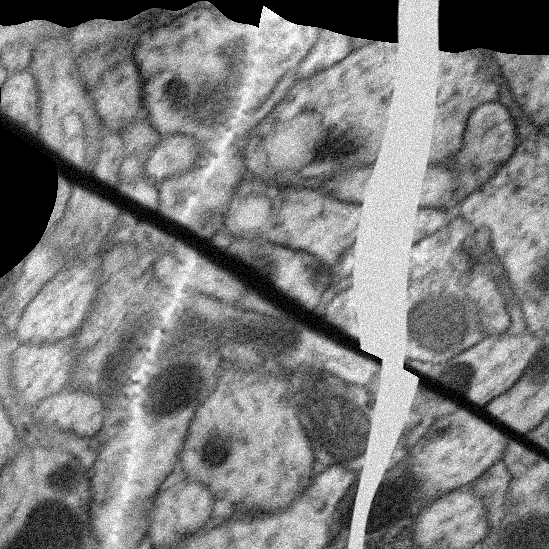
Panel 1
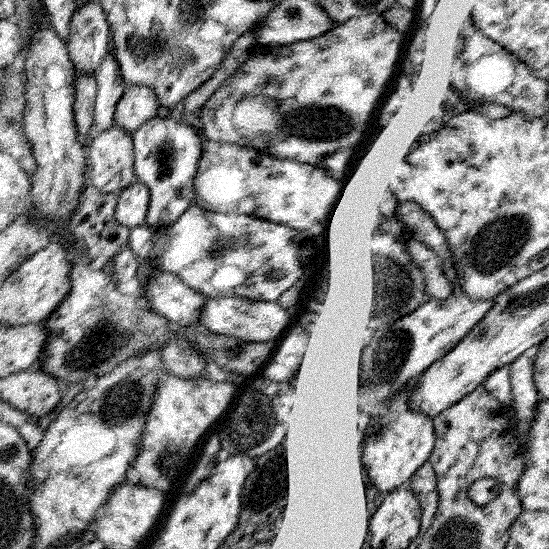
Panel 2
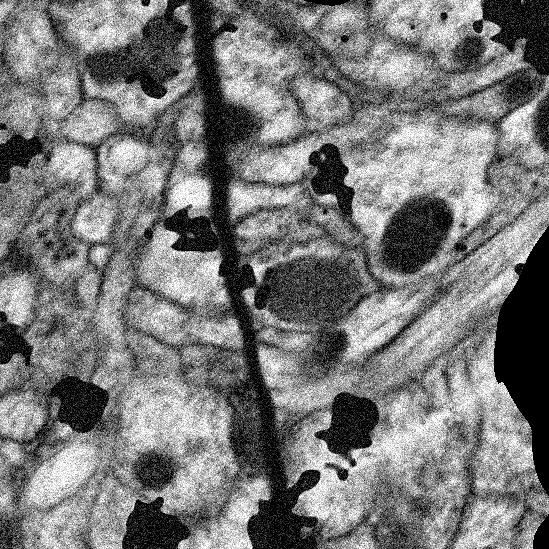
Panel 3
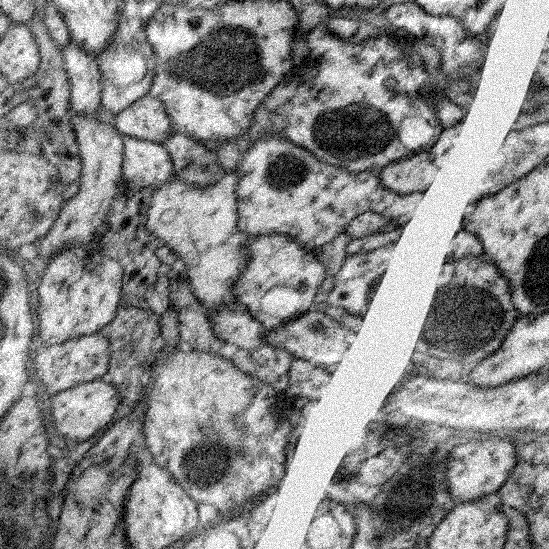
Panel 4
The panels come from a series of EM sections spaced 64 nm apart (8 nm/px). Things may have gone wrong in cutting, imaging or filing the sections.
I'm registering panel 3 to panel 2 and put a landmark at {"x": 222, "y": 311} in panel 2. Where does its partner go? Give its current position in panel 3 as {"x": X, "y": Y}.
{"x": 198, "y": 321}

